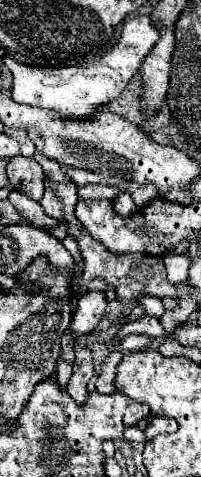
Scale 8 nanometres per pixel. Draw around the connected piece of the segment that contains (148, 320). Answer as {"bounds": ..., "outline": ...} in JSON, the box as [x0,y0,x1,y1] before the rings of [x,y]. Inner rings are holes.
{"bounds":[109,316,166,347],"outline":[[[144,316],[141,319],[123,326],[113,341],[109,341],[109,347],[117,347],[119,341],[128,334],[146,334],[153,338],[164,338],[166,333],[156,317]]]}

